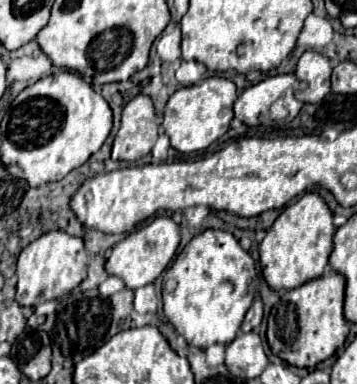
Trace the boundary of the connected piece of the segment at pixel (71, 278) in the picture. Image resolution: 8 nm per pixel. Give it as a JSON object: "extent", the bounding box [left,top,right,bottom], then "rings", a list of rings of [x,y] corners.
{"extent":[17,230,87,306],"rings":[[[51,230],[43,234],[39,240],[33,240],[17,258],[17,302],[19,306],[37,306],[39,302],[61,298],[63,294],[71,292],[75,286],[79,286],[87,278],[87,252],[83,246],[83,238],[69,236],[63,230]]]}

